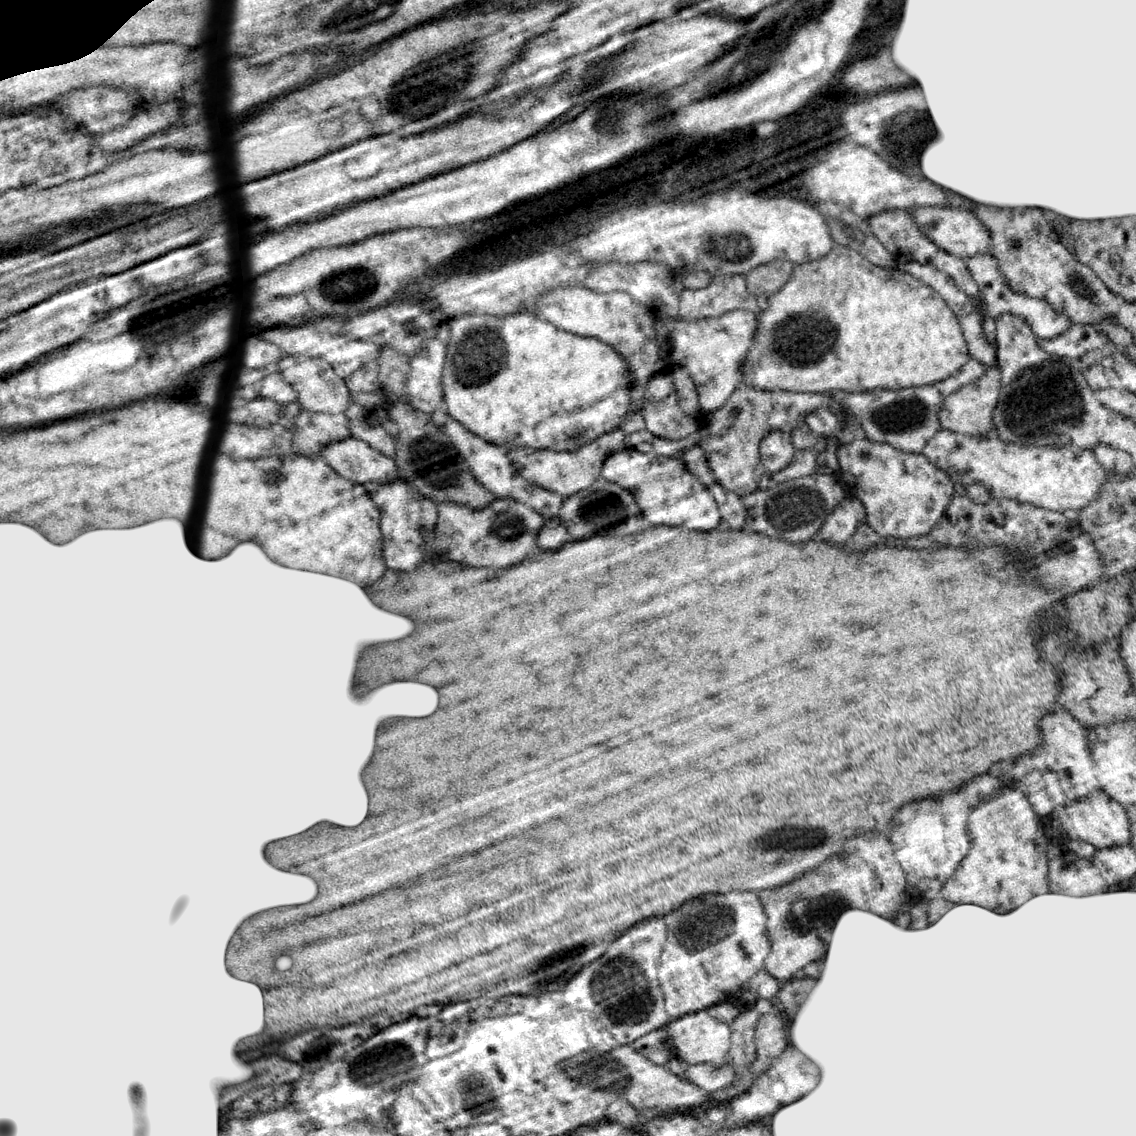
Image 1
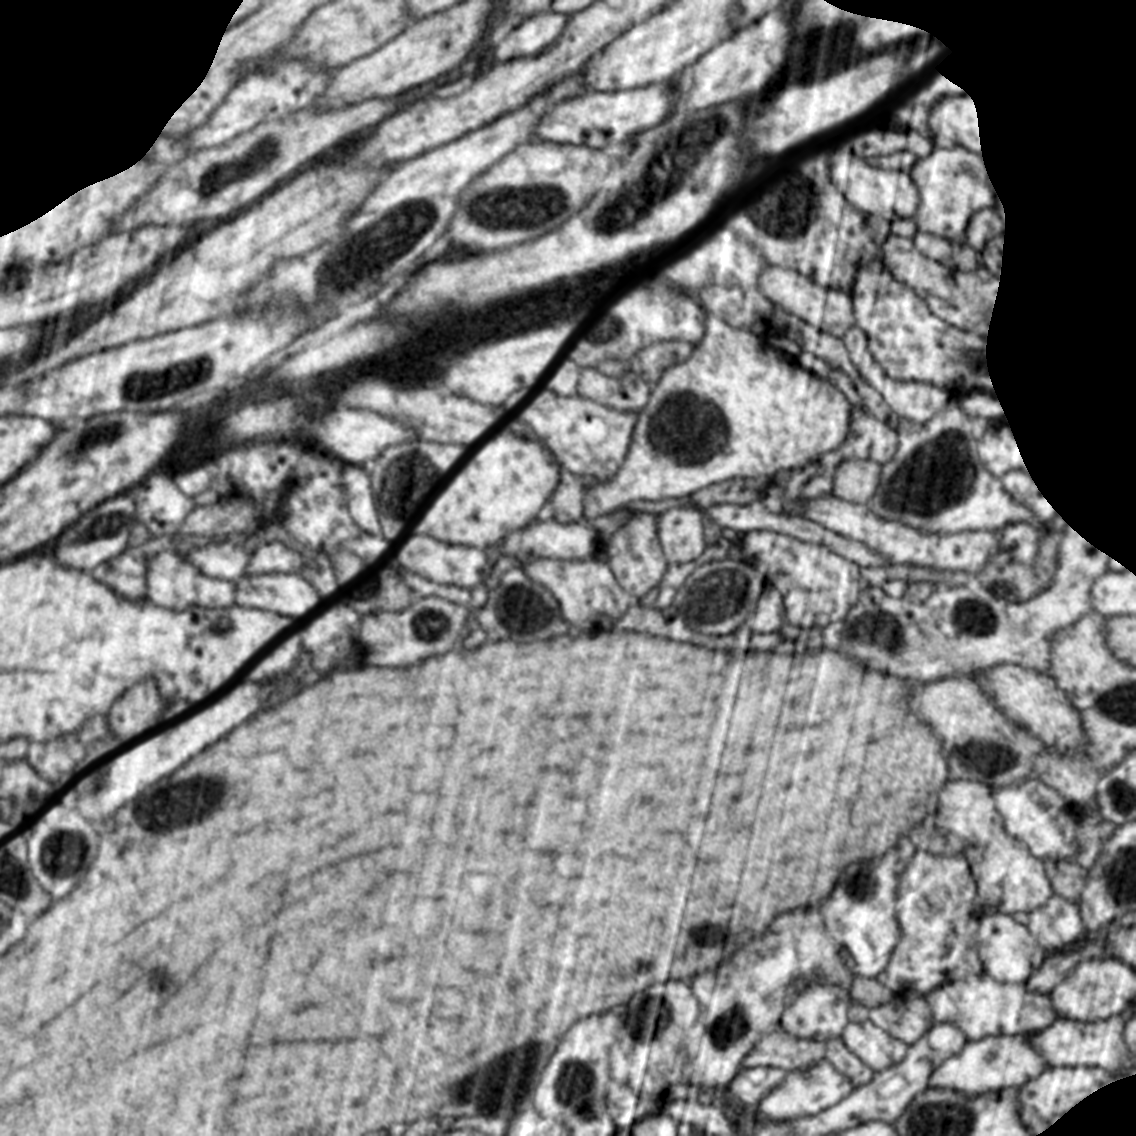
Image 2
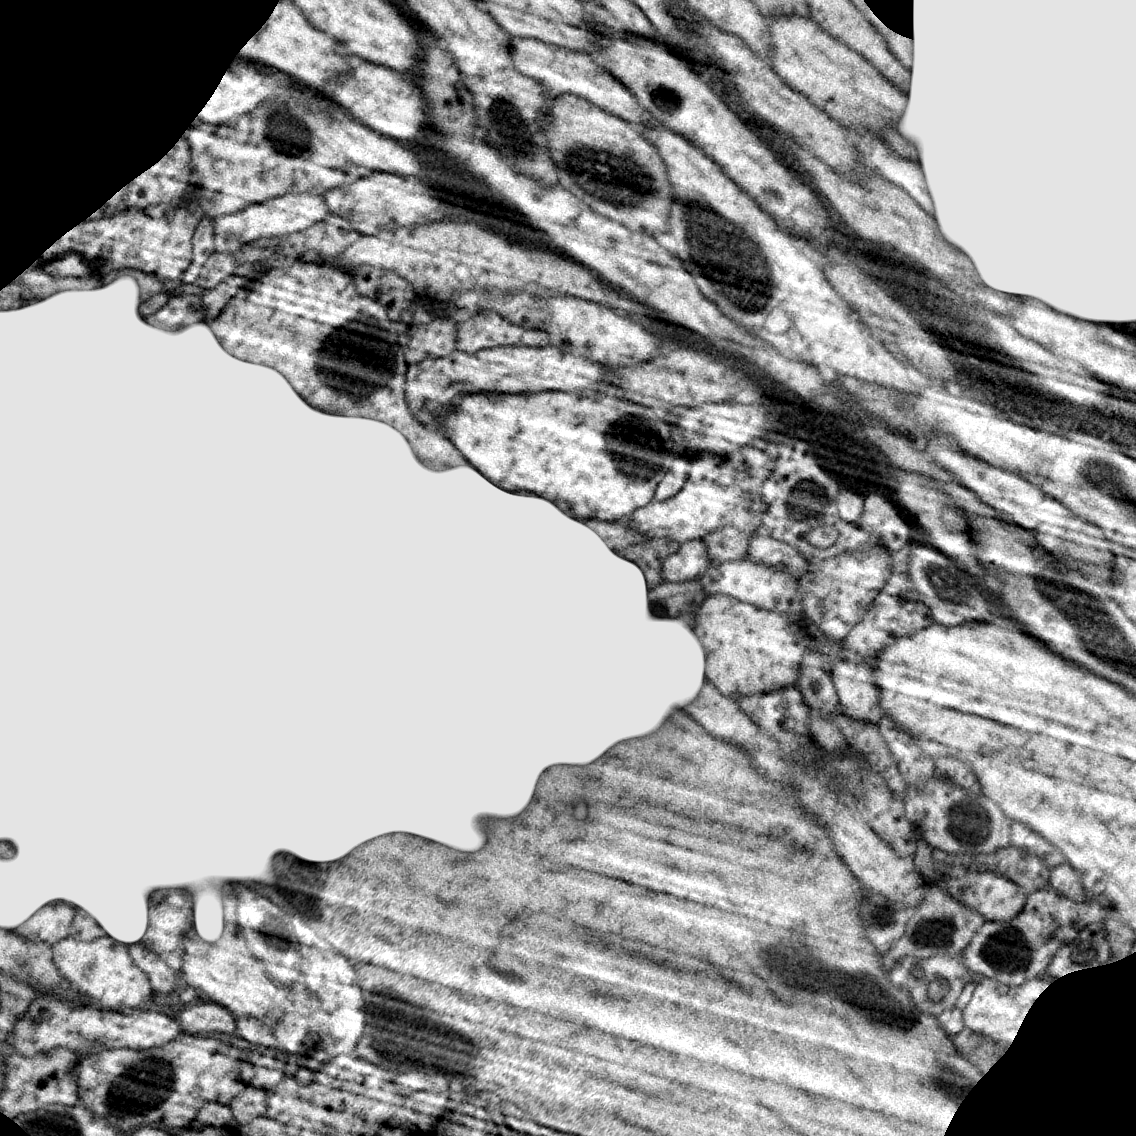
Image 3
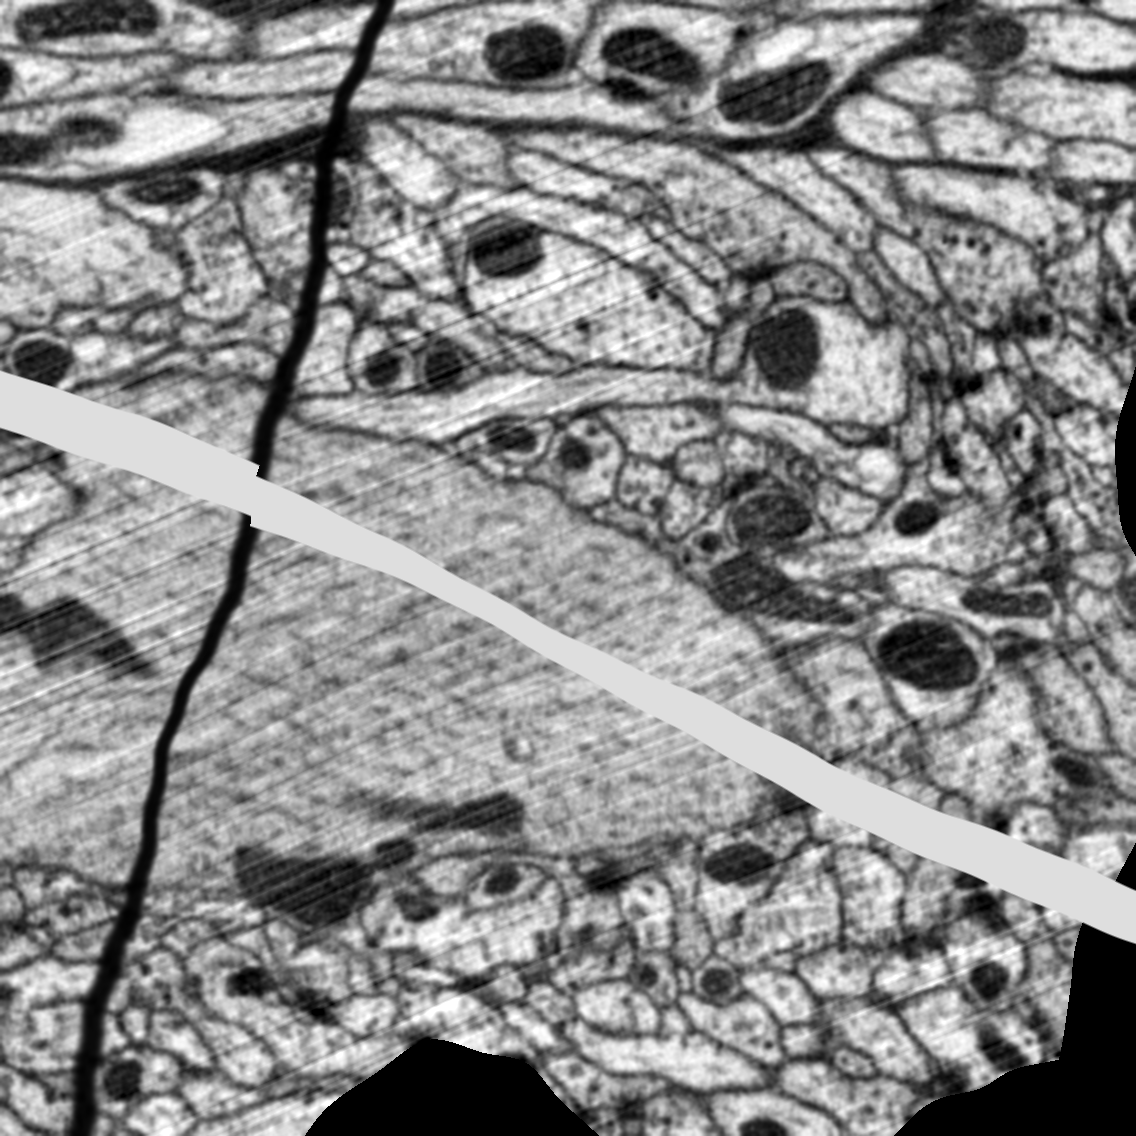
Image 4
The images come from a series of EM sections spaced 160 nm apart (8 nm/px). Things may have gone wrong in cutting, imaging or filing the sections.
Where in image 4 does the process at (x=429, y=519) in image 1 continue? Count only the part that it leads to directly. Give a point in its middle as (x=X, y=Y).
(x=380, y=365)

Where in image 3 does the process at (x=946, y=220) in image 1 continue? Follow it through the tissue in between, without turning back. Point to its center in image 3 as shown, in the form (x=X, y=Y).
(x=286, y=213)

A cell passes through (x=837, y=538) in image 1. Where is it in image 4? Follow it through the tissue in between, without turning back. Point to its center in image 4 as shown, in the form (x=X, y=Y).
(x=919, y=528)

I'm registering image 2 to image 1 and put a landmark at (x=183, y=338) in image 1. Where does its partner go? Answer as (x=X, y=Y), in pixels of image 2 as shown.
(x=61, y=493)

